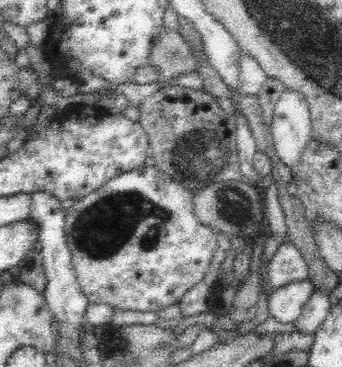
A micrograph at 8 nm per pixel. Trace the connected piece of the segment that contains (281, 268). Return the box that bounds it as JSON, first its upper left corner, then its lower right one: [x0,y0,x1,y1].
[268,241,308,289]

